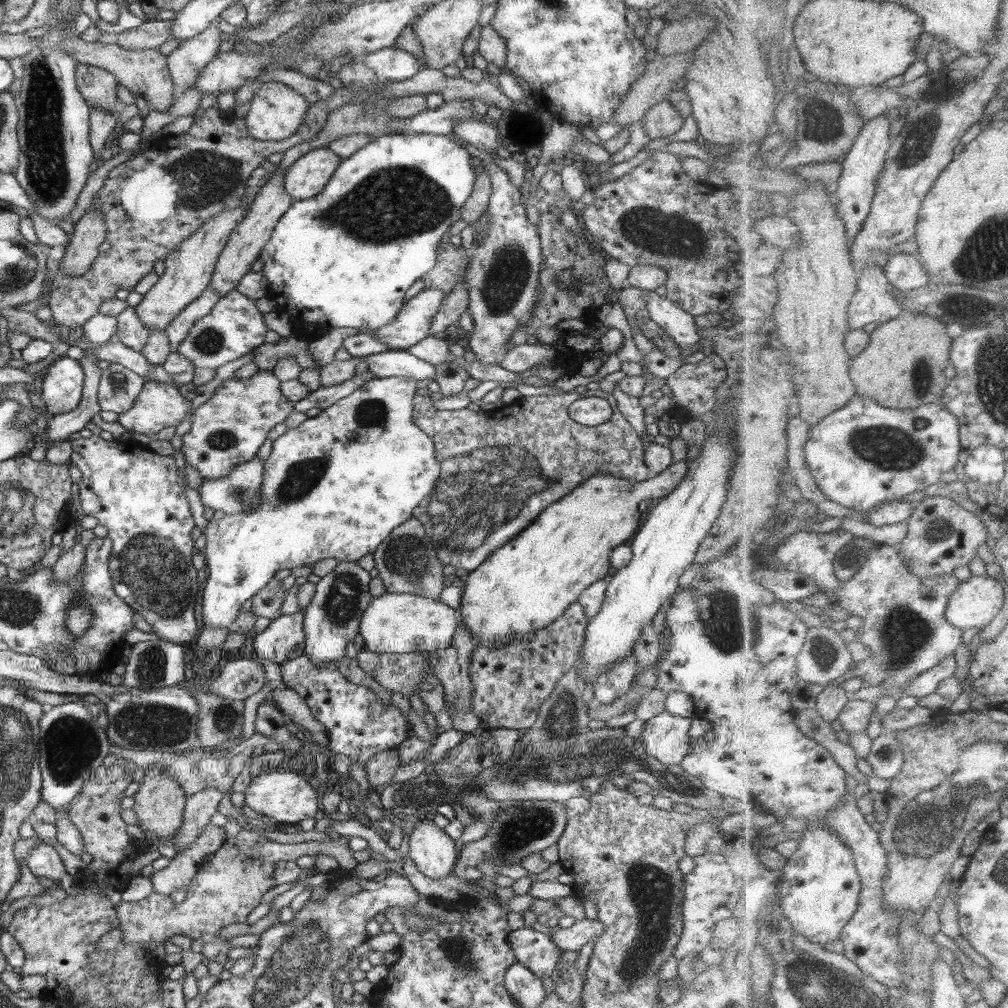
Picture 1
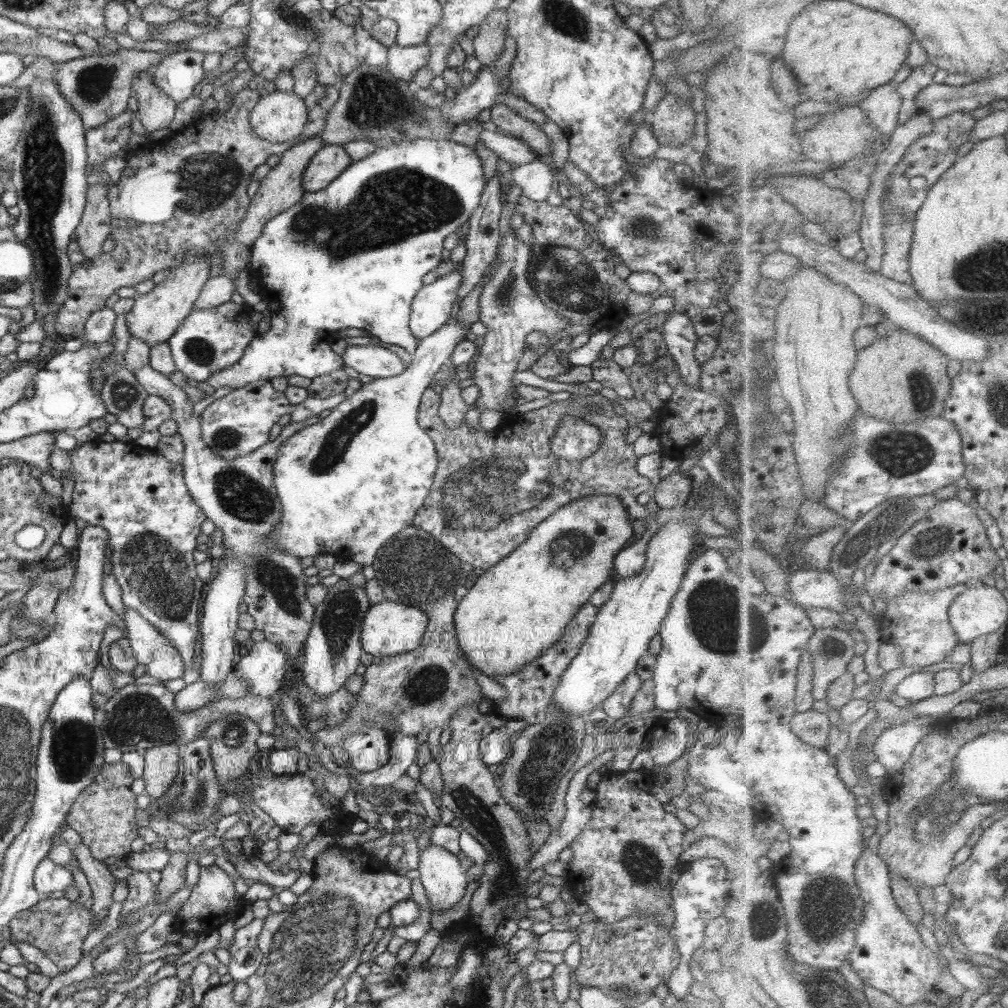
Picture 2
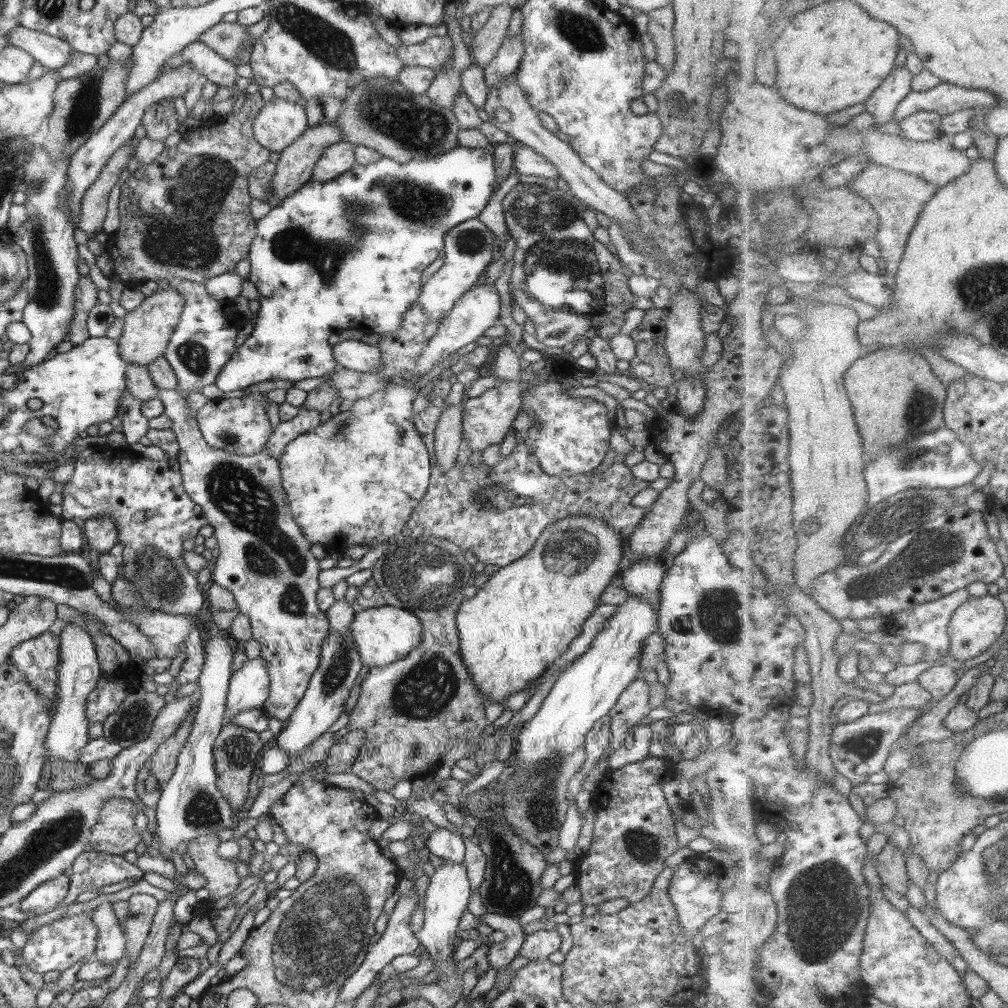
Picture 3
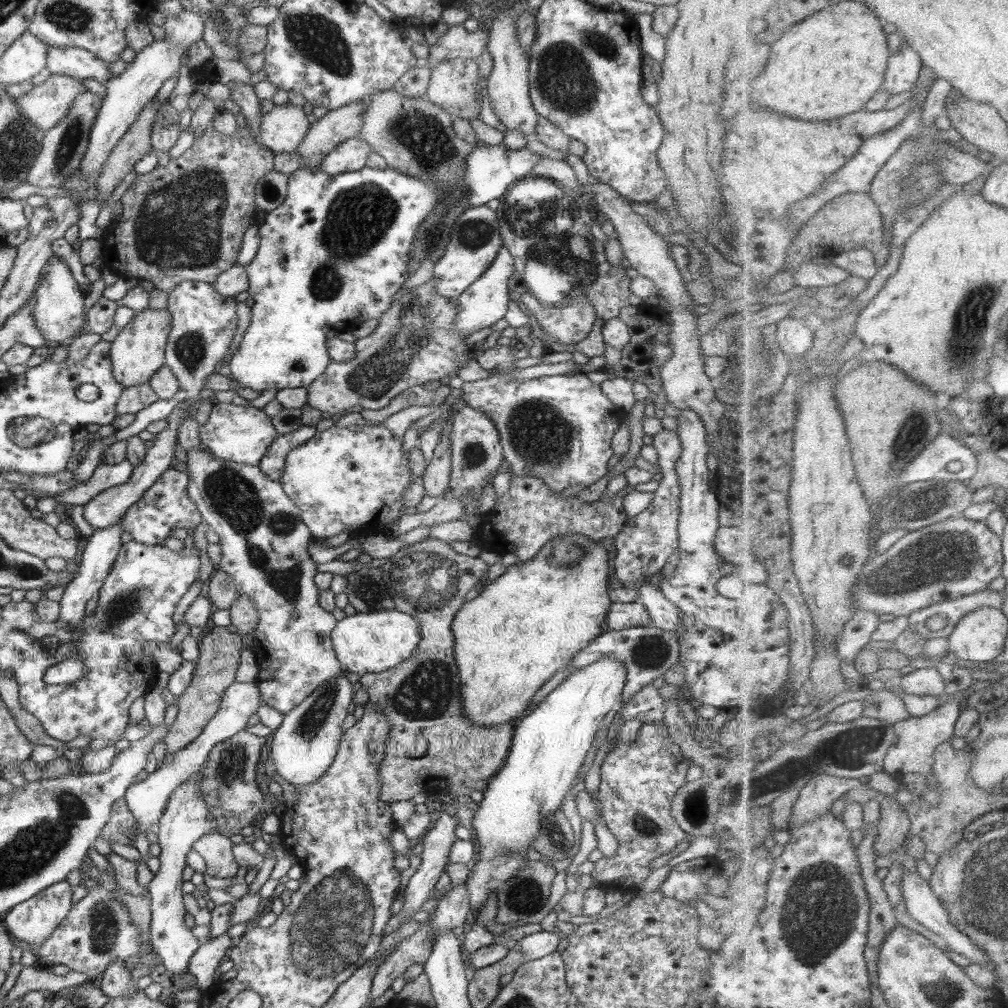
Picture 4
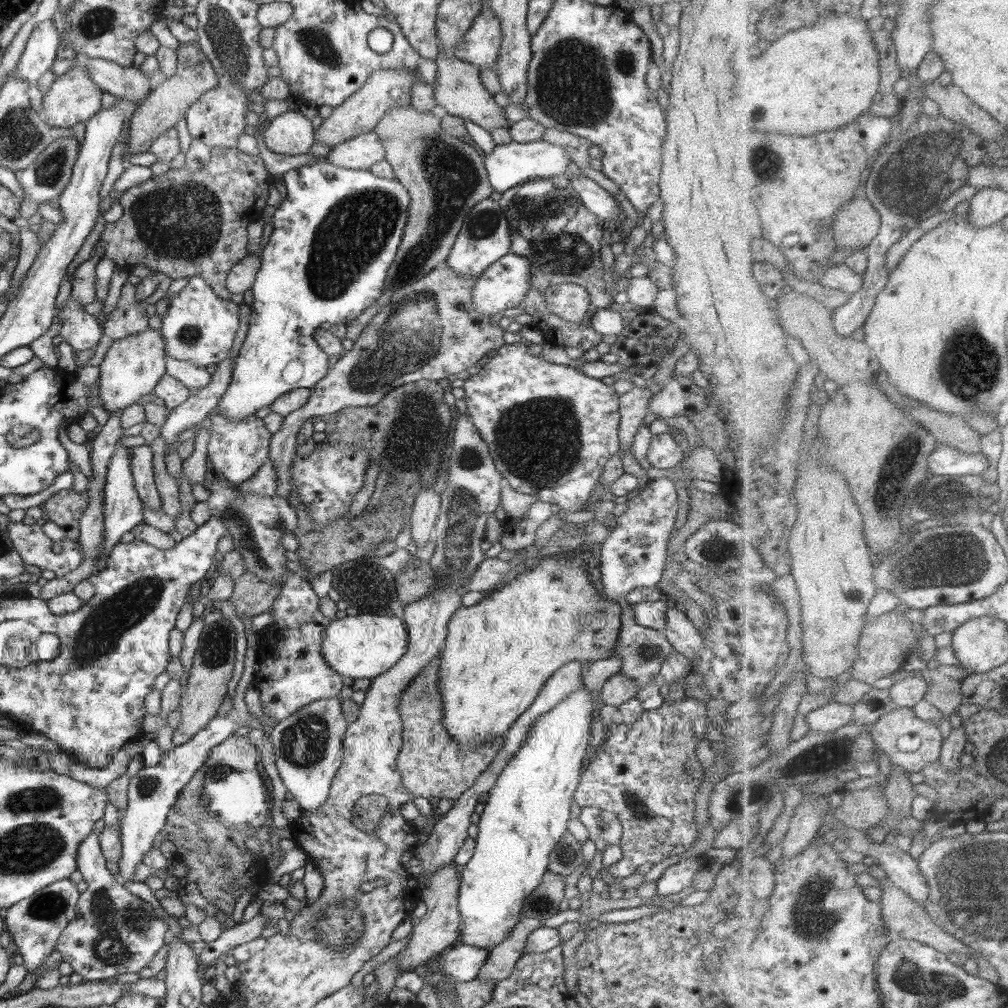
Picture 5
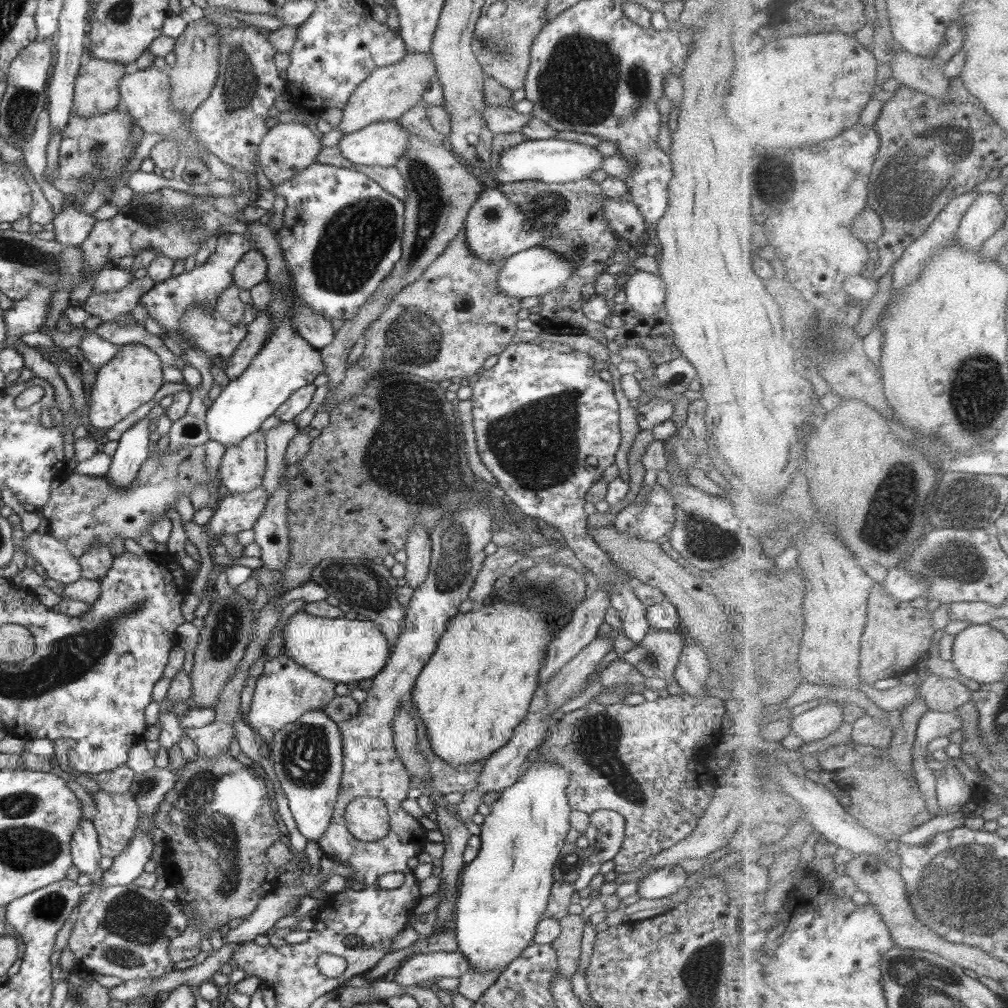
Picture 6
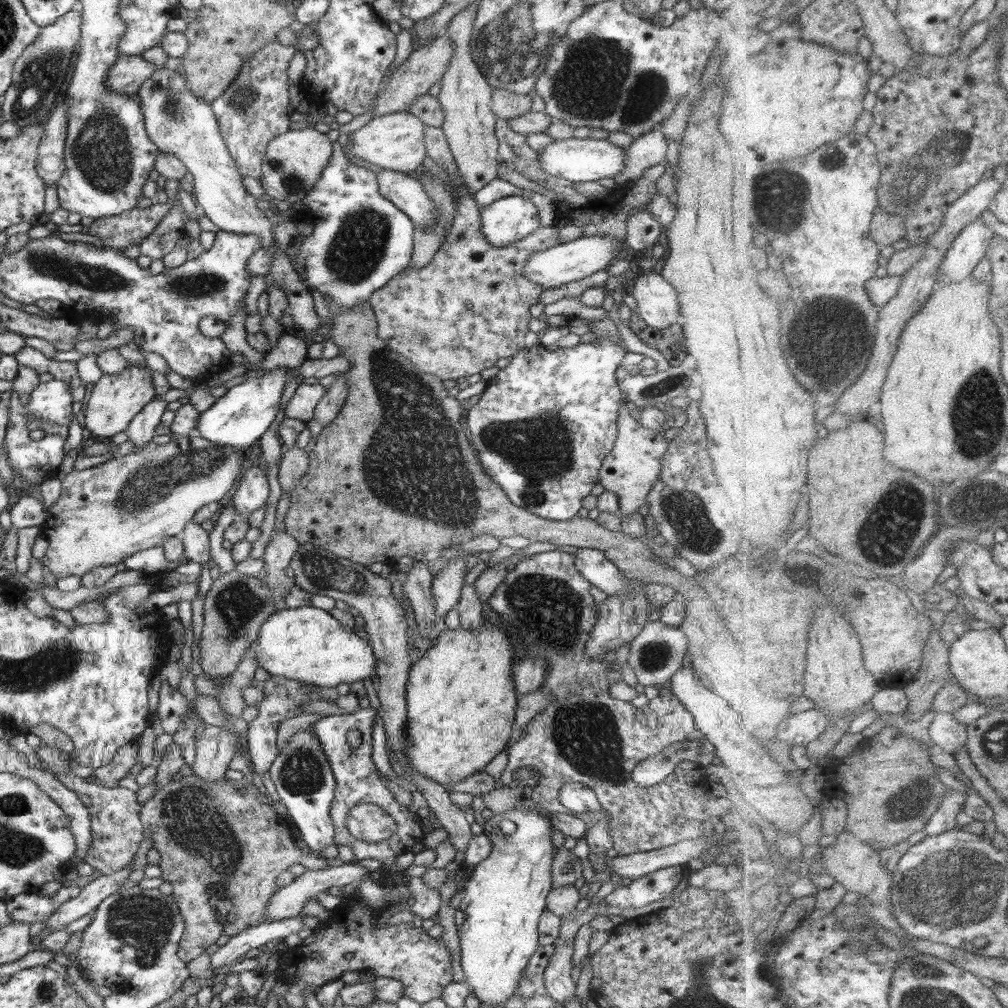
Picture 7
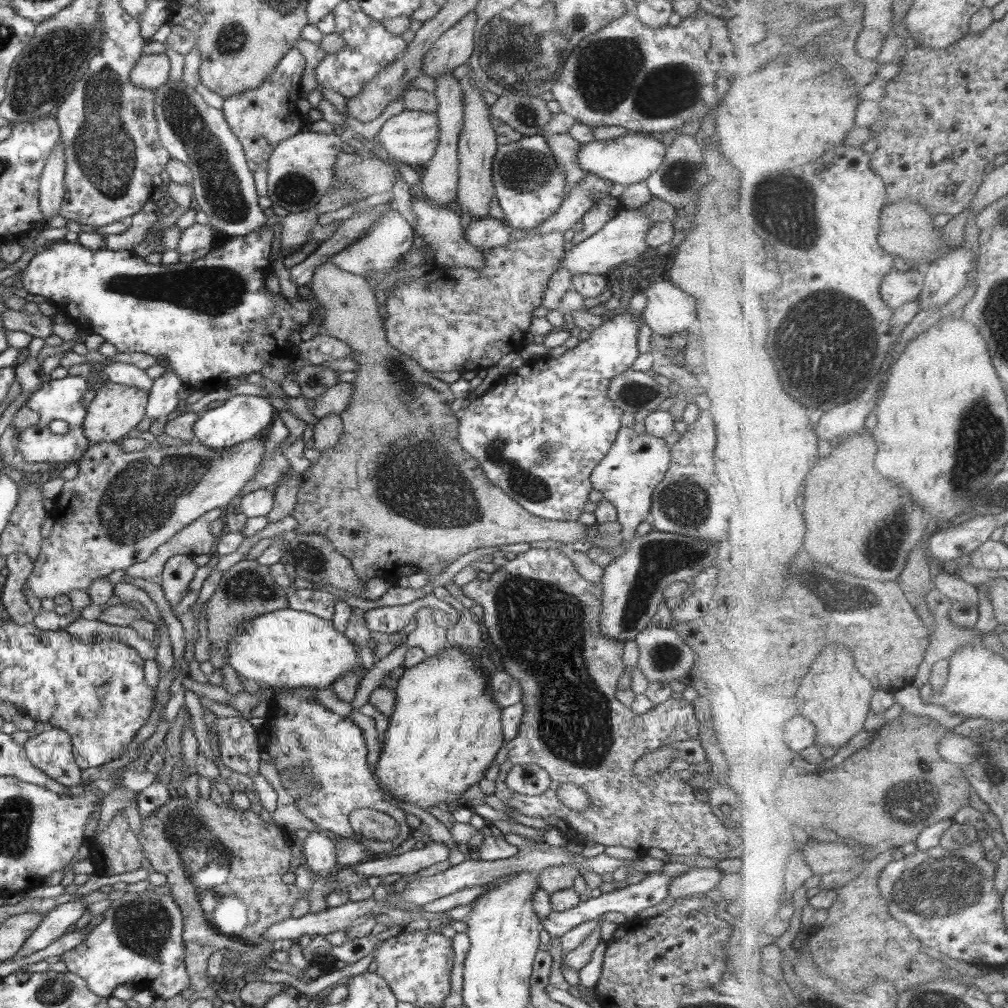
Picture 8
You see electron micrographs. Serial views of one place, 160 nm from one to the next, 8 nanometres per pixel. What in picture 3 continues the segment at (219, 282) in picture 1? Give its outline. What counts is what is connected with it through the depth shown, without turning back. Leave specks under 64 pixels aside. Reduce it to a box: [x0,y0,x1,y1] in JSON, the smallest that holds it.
[272,121,342,200]

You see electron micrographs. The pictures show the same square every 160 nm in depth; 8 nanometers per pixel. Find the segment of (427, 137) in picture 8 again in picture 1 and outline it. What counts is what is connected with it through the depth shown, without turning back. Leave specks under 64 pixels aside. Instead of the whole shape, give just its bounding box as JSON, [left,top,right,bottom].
[283,147,342,200]

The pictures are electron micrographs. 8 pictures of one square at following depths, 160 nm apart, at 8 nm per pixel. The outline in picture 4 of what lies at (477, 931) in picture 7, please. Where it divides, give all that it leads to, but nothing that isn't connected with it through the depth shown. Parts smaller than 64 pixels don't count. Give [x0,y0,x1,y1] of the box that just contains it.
[466,658,625,914]

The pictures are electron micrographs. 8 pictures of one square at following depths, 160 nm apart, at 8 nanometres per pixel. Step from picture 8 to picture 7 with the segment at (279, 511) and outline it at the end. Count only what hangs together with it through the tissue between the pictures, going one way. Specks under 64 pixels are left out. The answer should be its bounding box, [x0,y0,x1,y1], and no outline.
[278,446,309,494]

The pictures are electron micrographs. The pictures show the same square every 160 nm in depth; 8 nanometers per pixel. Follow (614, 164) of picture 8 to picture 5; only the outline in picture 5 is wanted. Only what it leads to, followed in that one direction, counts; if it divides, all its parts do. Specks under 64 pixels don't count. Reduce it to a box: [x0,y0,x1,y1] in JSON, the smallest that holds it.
[482,141,571,193]

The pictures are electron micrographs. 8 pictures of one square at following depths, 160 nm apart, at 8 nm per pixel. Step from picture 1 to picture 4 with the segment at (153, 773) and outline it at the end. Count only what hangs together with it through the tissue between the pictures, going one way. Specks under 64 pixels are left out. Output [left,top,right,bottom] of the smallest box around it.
[163,626,241,754]

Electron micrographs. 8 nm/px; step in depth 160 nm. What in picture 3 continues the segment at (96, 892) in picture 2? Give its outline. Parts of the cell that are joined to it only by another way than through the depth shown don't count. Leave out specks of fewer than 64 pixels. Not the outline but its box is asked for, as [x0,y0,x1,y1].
[91,901,127,966]

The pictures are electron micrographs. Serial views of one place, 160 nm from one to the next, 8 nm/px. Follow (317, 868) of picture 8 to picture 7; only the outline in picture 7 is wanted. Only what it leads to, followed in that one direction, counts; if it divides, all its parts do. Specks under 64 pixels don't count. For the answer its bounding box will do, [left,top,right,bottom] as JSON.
[269,726,335,854]

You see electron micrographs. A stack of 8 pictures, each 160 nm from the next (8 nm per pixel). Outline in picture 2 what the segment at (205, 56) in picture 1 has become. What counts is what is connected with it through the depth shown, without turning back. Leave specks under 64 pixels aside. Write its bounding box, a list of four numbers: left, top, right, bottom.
[154,50,205,102]

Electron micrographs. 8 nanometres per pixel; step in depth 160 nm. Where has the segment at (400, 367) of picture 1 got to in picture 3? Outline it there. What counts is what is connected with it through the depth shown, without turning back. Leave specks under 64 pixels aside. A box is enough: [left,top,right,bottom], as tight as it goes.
[333,340,382,373]

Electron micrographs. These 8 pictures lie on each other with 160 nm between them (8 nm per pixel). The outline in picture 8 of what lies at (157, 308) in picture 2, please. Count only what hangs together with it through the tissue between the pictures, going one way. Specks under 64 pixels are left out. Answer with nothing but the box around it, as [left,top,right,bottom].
[83,380,148,443]

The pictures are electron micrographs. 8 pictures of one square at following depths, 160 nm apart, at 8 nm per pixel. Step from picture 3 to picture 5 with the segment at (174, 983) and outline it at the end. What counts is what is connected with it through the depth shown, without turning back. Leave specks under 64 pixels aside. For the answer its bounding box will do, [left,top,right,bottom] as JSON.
[200,913,271,966]

